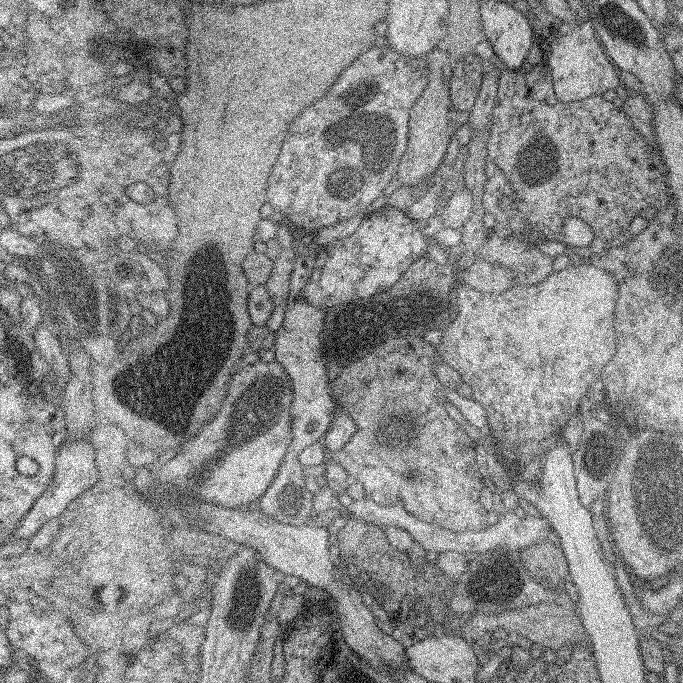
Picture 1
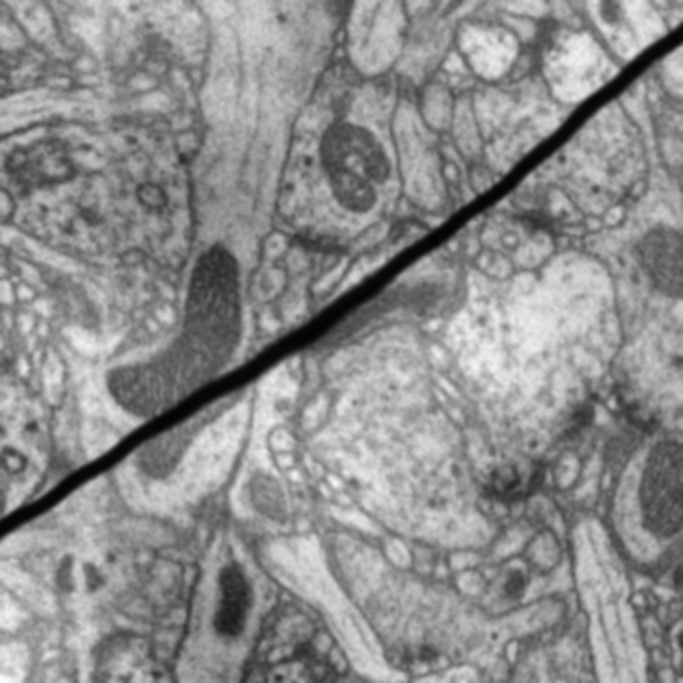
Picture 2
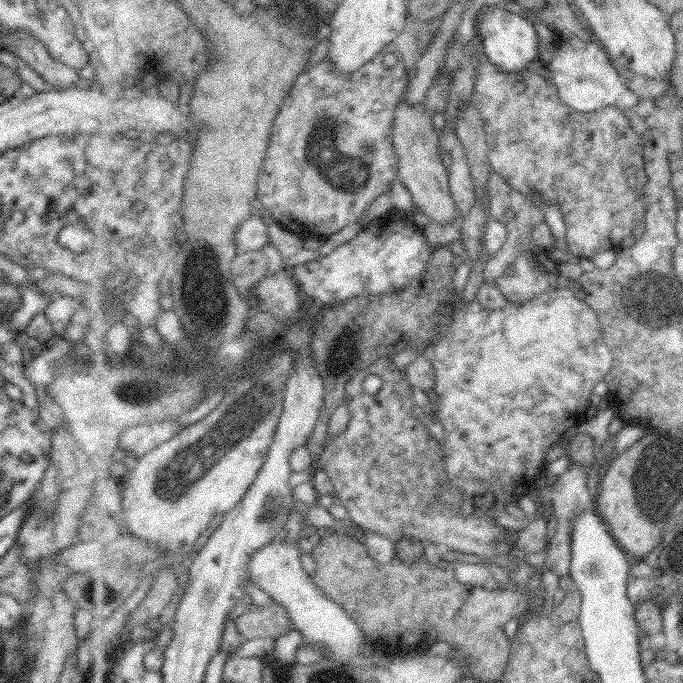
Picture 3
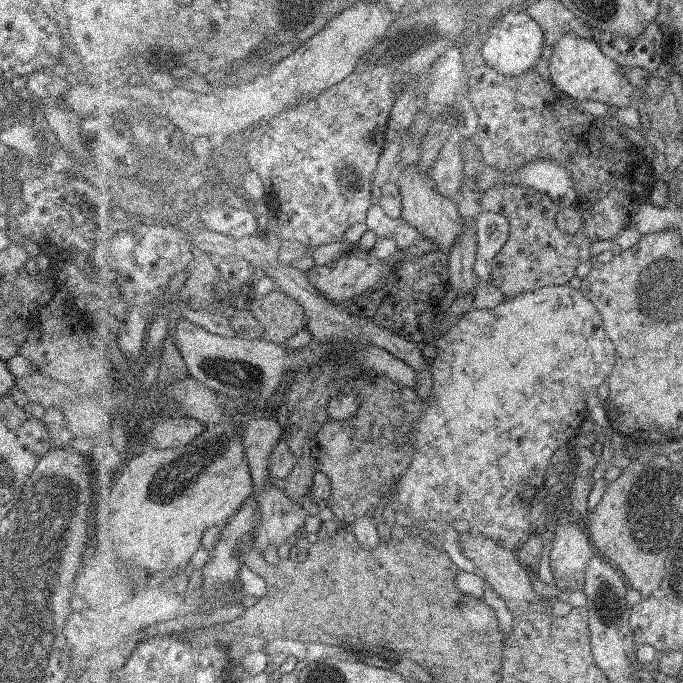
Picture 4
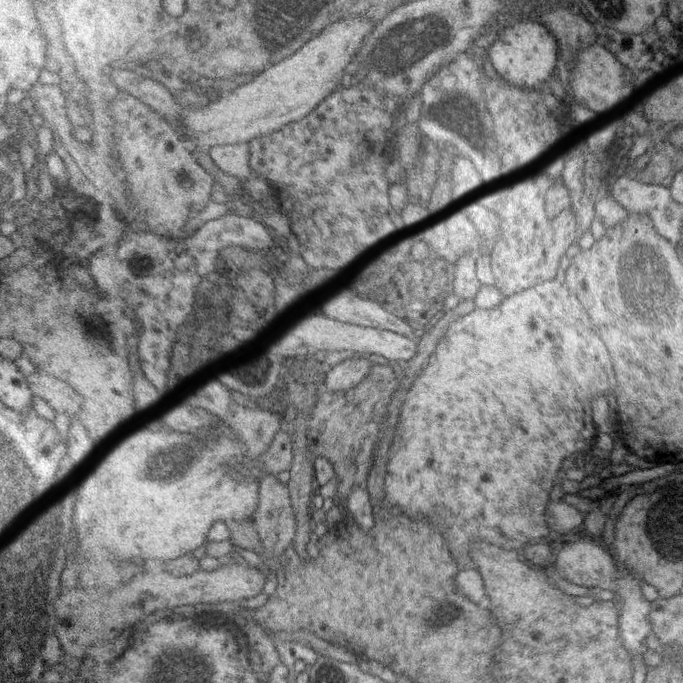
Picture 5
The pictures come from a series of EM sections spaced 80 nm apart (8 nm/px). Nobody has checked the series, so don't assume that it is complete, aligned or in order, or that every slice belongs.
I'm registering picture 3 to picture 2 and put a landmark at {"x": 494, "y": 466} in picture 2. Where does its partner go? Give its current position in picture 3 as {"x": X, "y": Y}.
{"x": 485, "y": 476}

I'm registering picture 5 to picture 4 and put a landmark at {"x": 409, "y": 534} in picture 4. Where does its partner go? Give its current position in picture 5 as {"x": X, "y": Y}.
{"x": 406, "y": 520}

